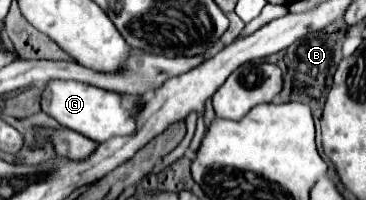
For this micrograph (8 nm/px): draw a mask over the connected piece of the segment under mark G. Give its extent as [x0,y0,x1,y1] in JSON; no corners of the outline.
[41,81,135,143]

